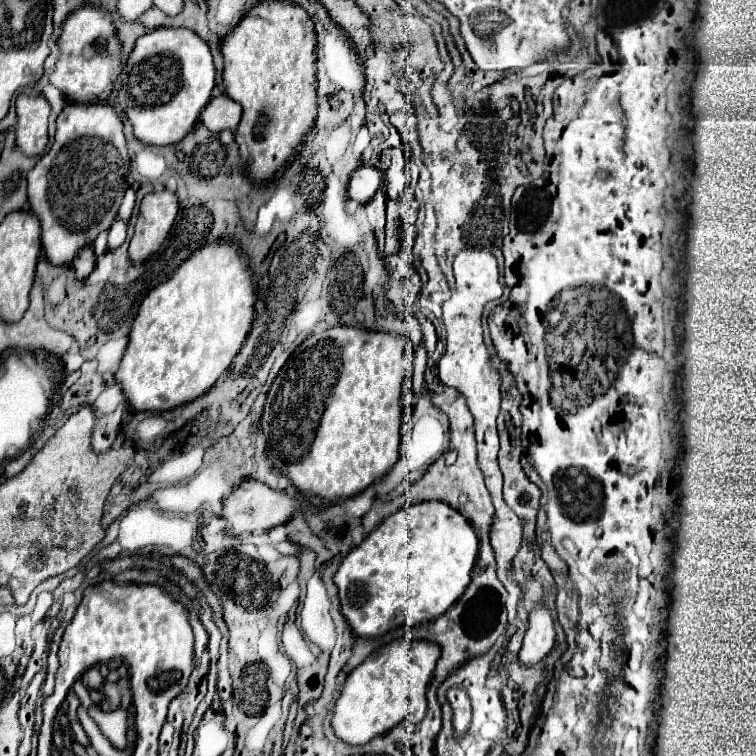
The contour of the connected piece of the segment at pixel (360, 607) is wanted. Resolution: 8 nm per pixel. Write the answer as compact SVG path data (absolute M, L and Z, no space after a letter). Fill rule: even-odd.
M424 501L408 503L394 515L386 517L376 531L372 531L356 549L352 549L338 573L334 583L338 585L338 595L342 603L342 613L350 623L352 631L360 637L382 637L390 631L392 621L398 615L410 617L416 623L432 621L448 611L454 601L464 593L470 583L470 573L478 557L478 537L468 519L464 519L456 509L444 501Z

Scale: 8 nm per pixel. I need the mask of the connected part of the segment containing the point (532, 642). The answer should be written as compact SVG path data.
M538 607L528 617L530 625L526 629L526 637L520 649L520 663L526 667L534 667L540 663L554 647L554 625L548 609Z

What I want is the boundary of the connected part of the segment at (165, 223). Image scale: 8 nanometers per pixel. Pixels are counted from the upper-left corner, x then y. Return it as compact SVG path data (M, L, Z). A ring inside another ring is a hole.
M152 191L142 199L134 237L130 241L130 259L144 261L164 243L178 215L178 199L172 191Z

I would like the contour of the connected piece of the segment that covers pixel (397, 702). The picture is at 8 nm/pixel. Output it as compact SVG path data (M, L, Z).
M412 641L412 643L398 643L392 647L382 649L380 653L372 653L362 665L358 665L346 679L342 687L342 695L334 707L332 727L336 735L348 745L366 745L372 737L388 733L404 719L412 719L412 723L420 723L426 715L426 687L432 679L436 661L440 659L440 647L432 645L430 641Z

